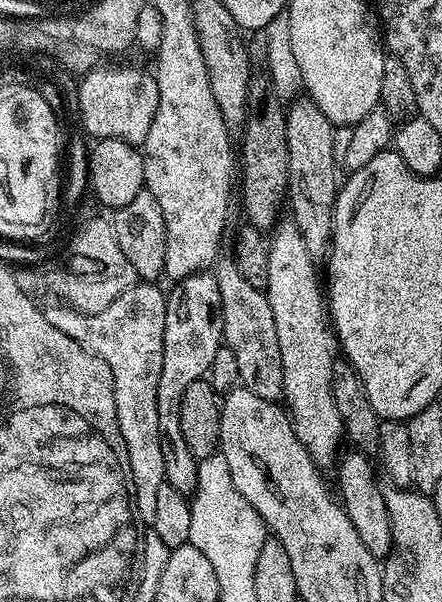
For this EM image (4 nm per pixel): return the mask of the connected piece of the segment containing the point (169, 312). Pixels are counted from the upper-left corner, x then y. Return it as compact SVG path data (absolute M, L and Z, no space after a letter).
M203 272L177 279L166 294L164 316L164 364L160 372L160 384L156 386L156 408L160 416L158 434L164 448L164 472L166 485L176 492L190 496L196 488L199 459L184 444L184 432L180 432L178 406L188 392L188 384L201 382L216 360L216 352L224 345L222 336L222 301L218 279L213 273Z

